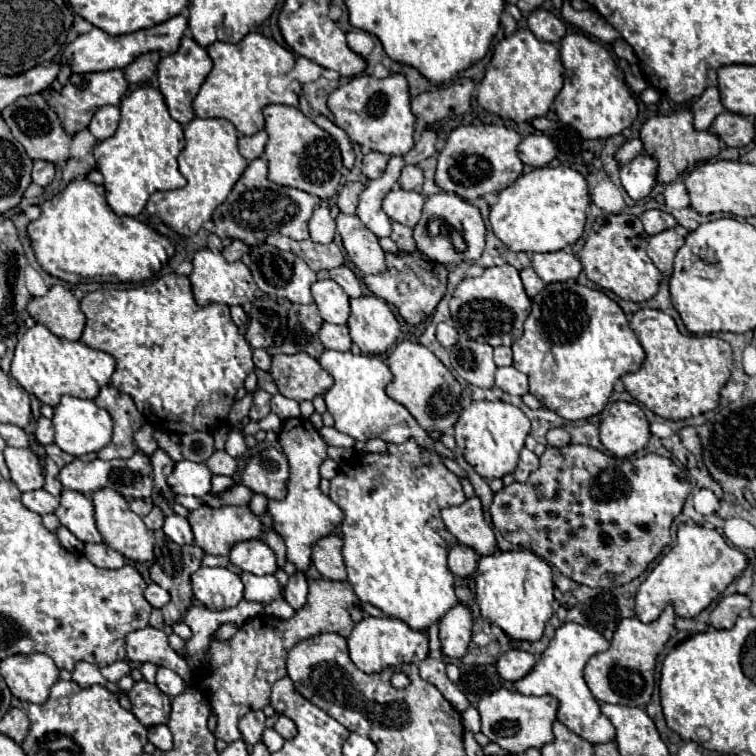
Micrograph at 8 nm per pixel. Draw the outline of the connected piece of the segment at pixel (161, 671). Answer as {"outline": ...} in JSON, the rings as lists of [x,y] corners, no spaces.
{"outline":[[[158,668],[158,672],[156,672],[156,686],[168,698],[174,698],[174,696],[178,696],[178,694],[188,690],[188,684],[174,670],[168,670],[168,668]]]}

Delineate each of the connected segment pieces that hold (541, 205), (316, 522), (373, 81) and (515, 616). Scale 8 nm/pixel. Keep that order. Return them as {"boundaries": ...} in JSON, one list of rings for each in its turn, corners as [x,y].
{"boundaries":[[[[542,166],[522,174],[498,194],[498,202],[490,208],[490,226],[512,252],[558,252],[582,236],[588,208],[588,184],[580,172],[564,166]]],[[[288,418],[282,422],[282,432],[278,434],[278,438],[282,452],[290,462],[290,484],[288,484],[288,496],[284,500],[270,500],[268,510],[274,518],[276,532],[286,542],[288,562],[292,562],[298,572],[306,574],[312,562],[312,546],[316,544],[316,540],[334,532],[334,528],[342,522],[344,512],[340,512],[340,508],[318,488],[320,484],[318,468],[324,462],[328,448],[320,432],[306,418]]],[[[370,74],[353,77],[344,86],[338,86],[328,96],[328,108],[334,114],[336,126],[340,126],[348,138],[362,148],[382,152],[388,156],[402,156],[414,146],[414,114],[410,112],[408,82],[402,74],[388,78],[374,78]]],[[[510,550],[484,556],[478,562],[476,602],[482,616],[500,626],[510,638],[536,642],[542,638],[544,628],[552,616],[552,568],[530,550]]]]}

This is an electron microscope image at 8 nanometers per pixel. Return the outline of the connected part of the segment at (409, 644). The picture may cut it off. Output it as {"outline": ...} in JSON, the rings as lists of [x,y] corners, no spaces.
{"outline":[[[364,616],[348,638],[348,650],[352,662],[366,674],[382,672],[384,668],[398,664],[420,664],[428,656],[428,638],[422,632],[412,630],[408,624],[396,618]]]}

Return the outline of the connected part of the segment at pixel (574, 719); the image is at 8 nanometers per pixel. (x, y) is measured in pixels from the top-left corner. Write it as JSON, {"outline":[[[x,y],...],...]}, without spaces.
{"outline":[[[566,622],[564,626],[560,626],[556,630],[554,638],[550,640],[548,648],[544,650],[540,662],[536,662],[532,672],[528,676],[524,676],[522,680],[514,682],[514,686],[520,694],[526,694],[526,696],[542,696],[542,694],[556,696],[560,700],[558,720],[566,728],[570,728],[574,734],[586,738],[592,744],[612,742],[616,736],[616,730],[614,730],[612,722],[600,712],[600,704],[592,696],[590,688],[584,682],[584,674],[582,674],[586,662],[594,654],[604,652],[608,648],[610,648],[610,642],[598,630],[594,630],[590,626],[576,624],[576,622]]]}

